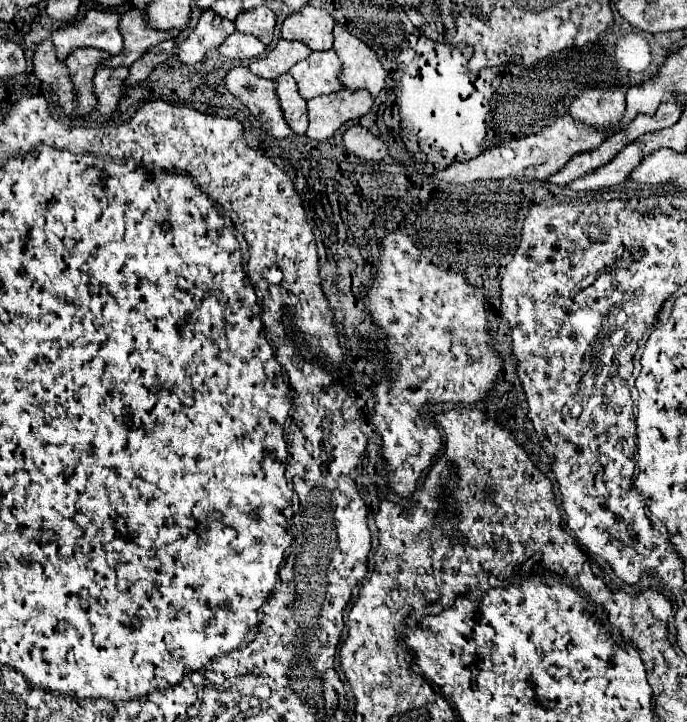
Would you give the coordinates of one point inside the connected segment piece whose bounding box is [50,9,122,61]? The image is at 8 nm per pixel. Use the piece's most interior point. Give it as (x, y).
(99, 29)

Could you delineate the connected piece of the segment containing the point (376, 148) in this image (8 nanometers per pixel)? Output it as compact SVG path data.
M354 125L344 133L344 145L348 153L366 159L366 161L382 161L388 155L388 147L382 139L372 135L366 127Z

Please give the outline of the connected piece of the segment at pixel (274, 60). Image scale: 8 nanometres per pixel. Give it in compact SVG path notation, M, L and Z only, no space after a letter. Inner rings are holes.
M280 39L278 45L268 51L266 55L258 57L256 61L252 61L248 65L248 69L264 79L278 79L282 73L288 73L292 65L296 65L298 61L306 59L312 53L312 49L308 49L306 45L298 43L298 41L284 41Z

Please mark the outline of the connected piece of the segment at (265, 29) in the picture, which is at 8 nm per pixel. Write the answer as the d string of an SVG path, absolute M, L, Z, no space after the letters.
M260 5L260 7L254 7L254 9L246 9L234 19L234 25L236 25L236 29L240 33L254 35L256 39L264 41L264 45L270 45L270 41L272 41L274 23L276 23L276 15L266 5Z

